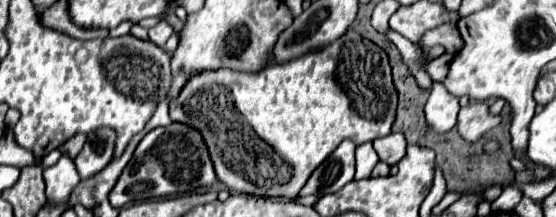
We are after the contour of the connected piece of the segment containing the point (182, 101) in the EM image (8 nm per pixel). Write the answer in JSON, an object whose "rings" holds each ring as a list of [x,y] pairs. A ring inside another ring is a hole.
{"rings":[[[346,31],[338,41],[320,51],[306,53],[282,65],[264,67],[258,73],[232,69],[194,73],[178,97],[170,101],[172,121],[182,121],[200,129],[210,149],[216,175],[230,191],[282,199],[294,199],[310,173],[342,143],[342,139],[352,139],[360,145],[392,133],[396,107],[398,91],[392,81],[388,55],[376,43],[370,43],[354,31]]]}

